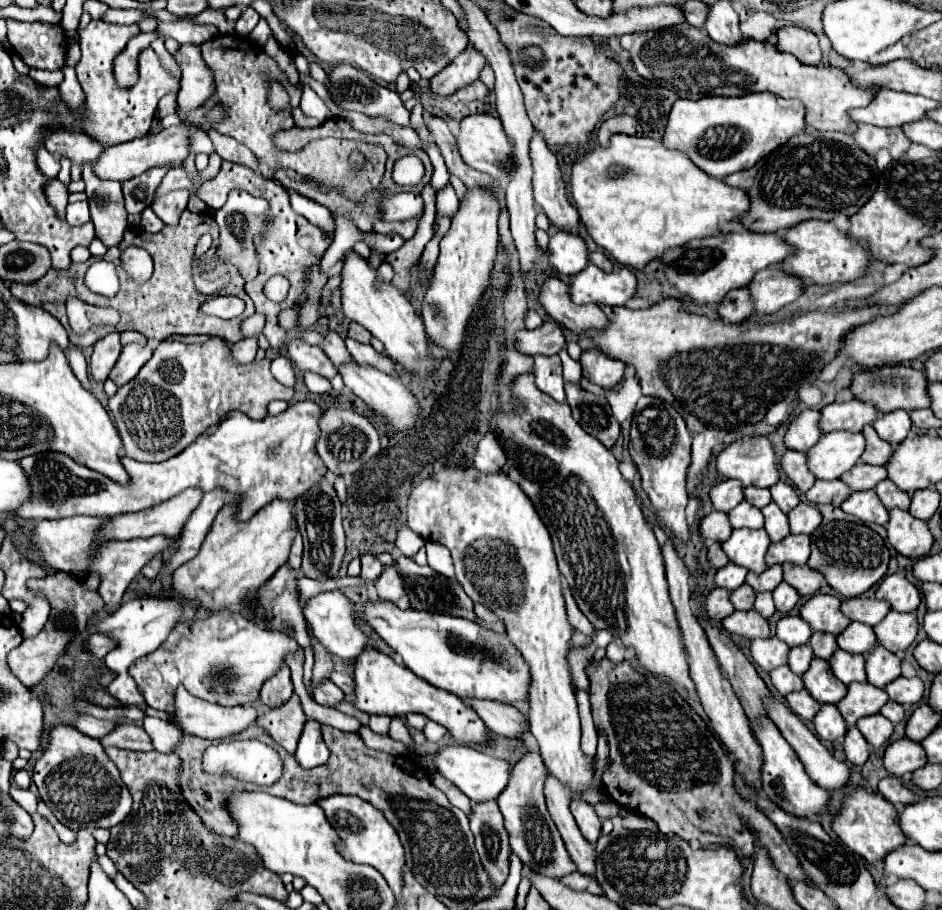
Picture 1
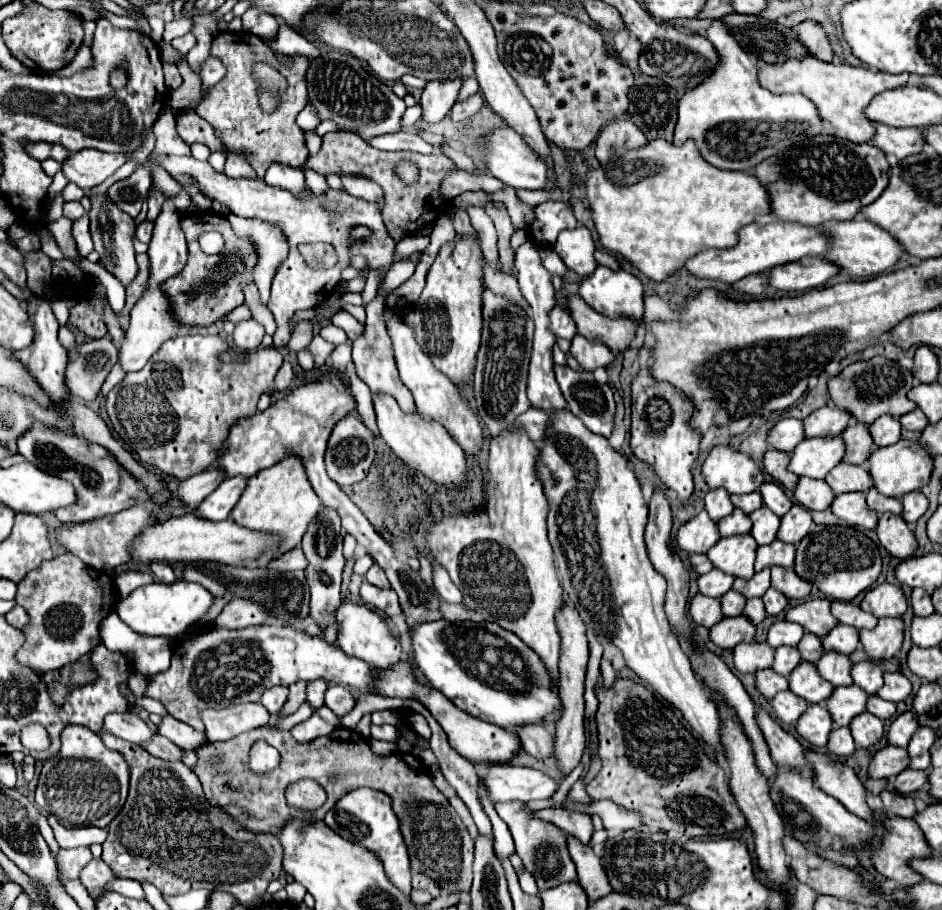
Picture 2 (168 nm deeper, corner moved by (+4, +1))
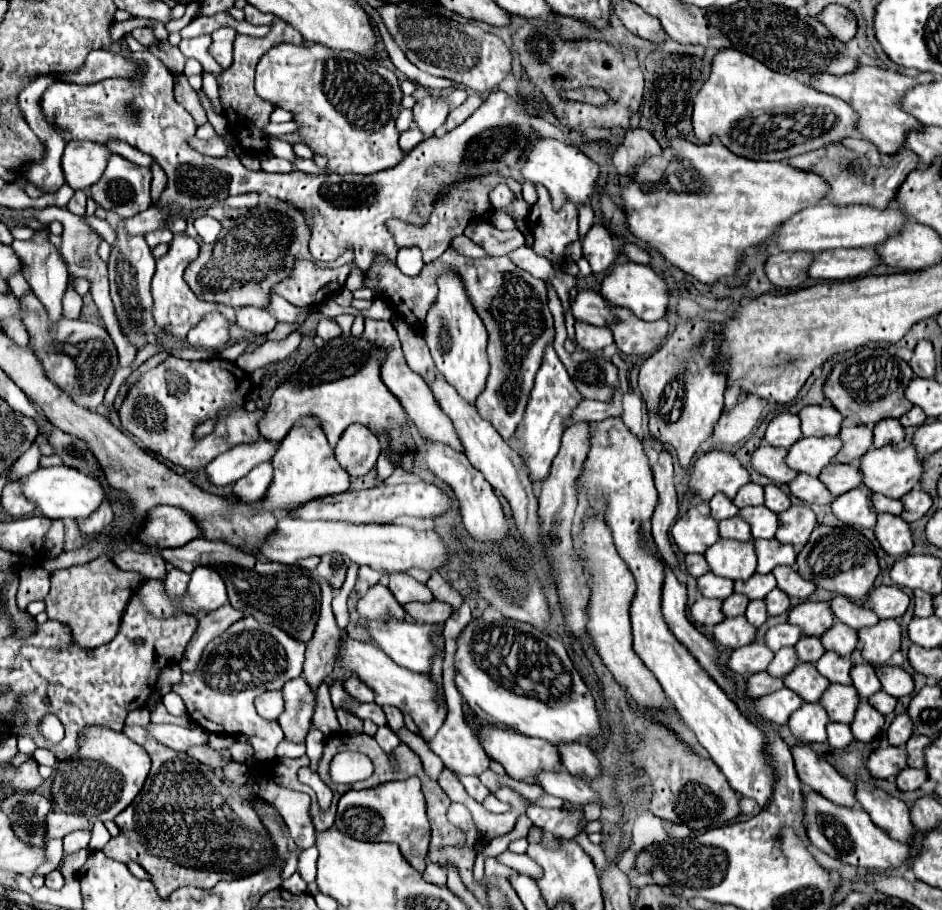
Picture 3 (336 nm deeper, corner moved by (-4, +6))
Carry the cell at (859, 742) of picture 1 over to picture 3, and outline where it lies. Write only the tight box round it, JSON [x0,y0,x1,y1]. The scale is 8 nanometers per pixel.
[826,722,854,748]

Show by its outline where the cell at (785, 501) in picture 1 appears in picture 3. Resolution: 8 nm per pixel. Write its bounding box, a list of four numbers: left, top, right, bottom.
[764,484,790,514]

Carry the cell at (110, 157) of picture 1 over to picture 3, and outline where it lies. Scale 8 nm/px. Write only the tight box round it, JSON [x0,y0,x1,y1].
[62,140,110,190]

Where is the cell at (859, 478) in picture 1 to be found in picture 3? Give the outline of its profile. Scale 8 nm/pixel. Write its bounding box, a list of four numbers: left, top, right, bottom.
[818,462,862,498]

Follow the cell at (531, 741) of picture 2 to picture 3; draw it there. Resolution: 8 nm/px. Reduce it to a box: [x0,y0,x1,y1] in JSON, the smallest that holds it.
[558,744,602,778]

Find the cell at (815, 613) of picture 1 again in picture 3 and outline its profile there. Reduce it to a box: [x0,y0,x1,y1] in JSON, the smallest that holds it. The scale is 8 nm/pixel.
[788,600,834,636]

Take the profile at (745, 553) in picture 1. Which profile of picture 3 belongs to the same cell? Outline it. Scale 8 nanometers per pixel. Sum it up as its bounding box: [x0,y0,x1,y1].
[704,540,756,580]

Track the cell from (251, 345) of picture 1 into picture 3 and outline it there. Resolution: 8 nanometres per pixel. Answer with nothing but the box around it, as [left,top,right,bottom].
[236,308,276,334]

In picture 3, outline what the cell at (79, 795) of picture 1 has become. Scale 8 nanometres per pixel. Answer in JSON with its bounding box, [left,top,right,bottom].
[52,726,150,822]

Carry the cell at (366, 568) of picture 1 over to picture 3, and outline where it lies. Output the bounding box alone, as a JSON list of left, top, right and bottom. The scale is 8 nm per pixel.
[388,574,434,604]

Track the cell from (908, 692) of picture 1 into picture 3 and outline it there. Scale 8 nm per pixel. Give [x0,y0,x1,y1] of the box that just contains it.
[876,664,914,698]

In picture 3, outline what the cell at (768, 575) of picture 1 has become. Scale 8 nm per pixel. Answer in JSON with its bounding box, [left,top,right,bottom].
[734,574,776,600]

